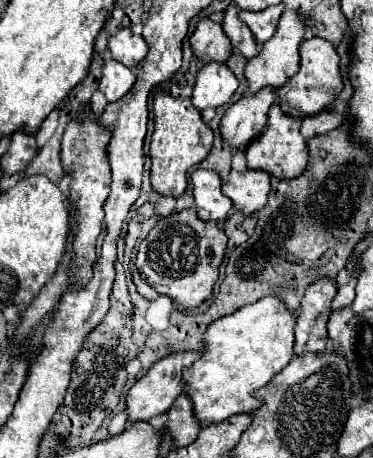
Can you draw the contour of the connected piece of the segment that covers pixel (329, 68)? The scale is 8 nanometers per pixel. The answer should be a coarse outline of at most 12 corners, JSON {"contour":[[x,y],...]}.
{"contour":[[321,37],[303,41],[299,73],[279,89],[295,119],[331,107],[343,89],[339,57]]}

